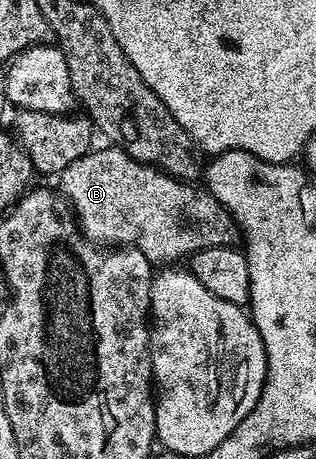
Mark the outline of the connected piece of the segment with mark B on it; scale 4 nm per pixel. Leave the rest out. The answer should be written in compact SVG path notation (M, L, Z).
M93 148L82 159L74 159L74 163L70 163L70 167L66 167L58 175L59 192L70 206L80 232L88 240L95 241L101 247L137 249L156 267L179 262L176 261L179 257L187 258L200 249L209 249L215 245L231 246L235 237L237 240L238 226L233 221L232 214L226 211L226 207L222 207L222 203L218 203L218 199L207 188L179 181L154 165L144 165L143 162L134 160L122 148L107 148Z

